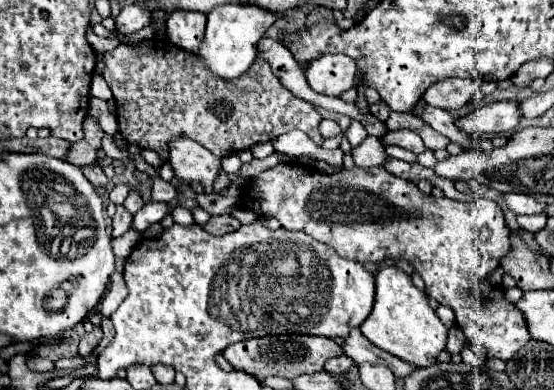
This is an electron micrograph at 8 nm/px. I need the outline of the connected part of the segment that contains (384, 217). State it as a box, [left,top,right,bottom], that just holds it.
[238,163,530,361]

